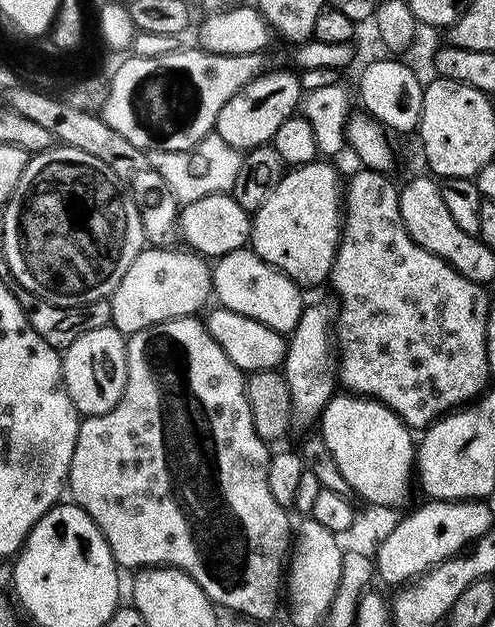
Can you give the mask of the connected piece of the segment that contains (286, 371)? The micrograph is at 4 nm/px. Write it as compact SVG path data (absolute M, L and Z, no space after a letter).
M308 302L304 306L295 330L287 339L287 356L281 364L281 374L291 394L291 418L294 426L307 427L320 422L327 402L337 391L337 355L333 350L333 328L337 318L334 306Z

